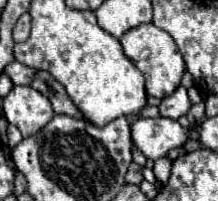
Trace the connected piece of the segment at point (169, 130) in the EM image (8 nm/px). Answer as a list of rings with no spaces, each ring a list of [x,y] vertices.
[[[137,118],[131,122],[131,140],[147,158],[157,160],[171,148],[183,146],[187,134],[179,122],[171,122],[169,118]]]

